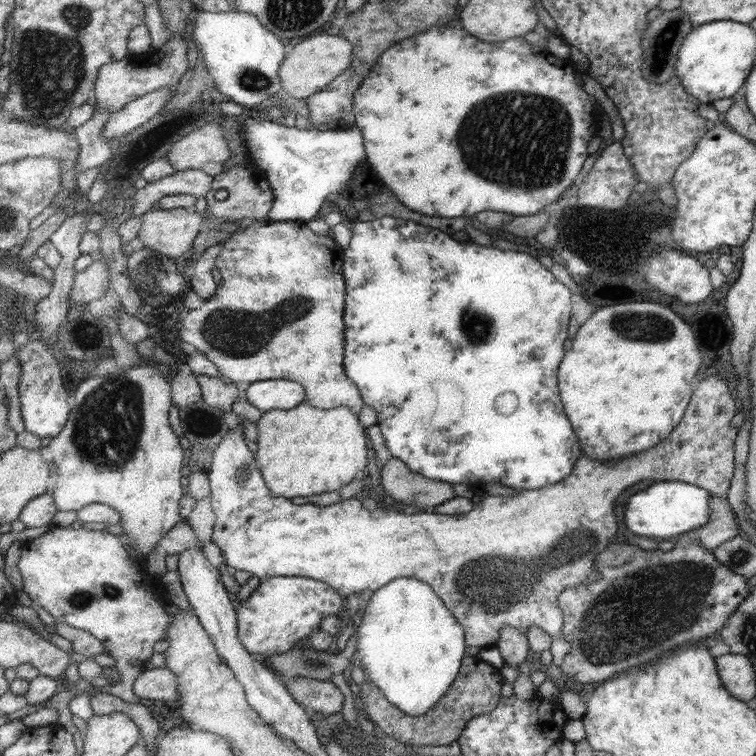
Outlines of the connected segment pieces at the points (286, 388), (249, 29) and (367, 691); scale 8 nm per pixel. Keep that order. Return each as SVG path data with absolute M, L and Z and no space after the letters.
M261 380L251 383L246 390L247 402L262 413L273 410L290 410L305 402L304 385L291 380Z
M199 9L198 18L194 22L194 30L192 37L199 49L199 58L206 65L209 77L216 84L215 88L225 96L228 96L234 104L242 104L242 106L256 106L260 102L271 99L280 92L281 80L278 68L286 59L286 50L284 44L280 42L280 38L272 32L268 32L254 14L248 12L205 12Z
M466 656L462 662L461 670L458 672L457 680L445 696L430 708L429 712L422 716L408 716L400 708L396 708L390 702L384 693L374 682L366 680L360 687L357 701L361 706L361 712L371 720L375 726L379 726L384 734L400 740L406 746L446 746L461 738L462 731L465 730L466 724L478 714L492 712L501 700L500 692L504 685L504 680L500 674L500 669L495 669L493 665L482 660L480 656Z

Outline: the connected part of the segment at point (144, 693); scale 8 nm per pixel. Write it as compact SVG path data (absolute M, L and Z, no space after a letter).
M152 667L148 668L146 672L141 672L133 684L133 691L140 699L164 701L180 699L178 678L167 667Z

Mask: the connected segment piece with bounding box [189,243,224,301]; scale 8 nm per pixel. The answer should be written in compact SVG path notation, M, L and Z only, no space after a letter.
M223 244L210 247L203 254L194 266L194 275L190 277L190 290L196 292L200 298L206 301L216 292L217 285L212 276L212 269L215 268L217 253L222 251Z

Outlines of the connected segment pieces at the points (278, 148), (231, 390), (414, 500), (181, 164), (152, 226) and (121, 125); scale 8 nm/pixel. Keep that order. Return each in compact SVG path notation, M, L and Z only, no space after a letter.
M248 118L240 134L244 138L244 145L252 164L266 174L267 181L272 187L274 204L266 218L274 222L301 220L307 223L314 219L326 196L340 194L354 172L369 165L365 154L364 136L356 123L348 128L299 129L287 127L283 121Z
M194 374L198 379L198 384L202 387L202 395L205 396L206 404L218 408L226 415L231 415L232 404L236 402L239 392L235 383L220 376L211 377L206 374Z
M397 458L385 461L382 468L381 484L394 503L413 504L426 509L456 497L452 485L419 475Z
M206 124L174 142L167 153L169 164L177 171L203 170L215 177L225 170L232 150L218 124Z
M151 208L142 215L140 242L168 258L189 254L202 226L202 216L194 209L162 210Z
M164 88L126 104L122 110L110 113L104 125L104 140L109 141L111 138L124 136L132 132L138 125L160 114L164 105L172 99L173 94L175 94L175 88Z

